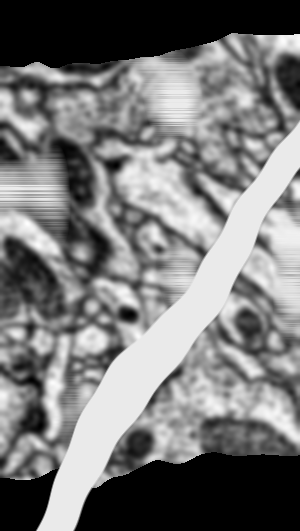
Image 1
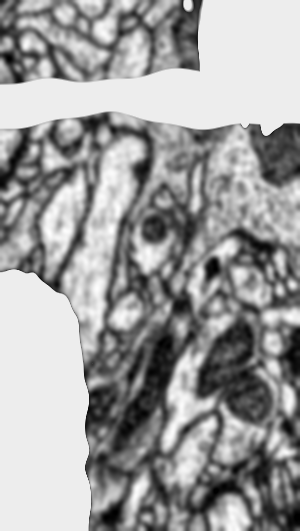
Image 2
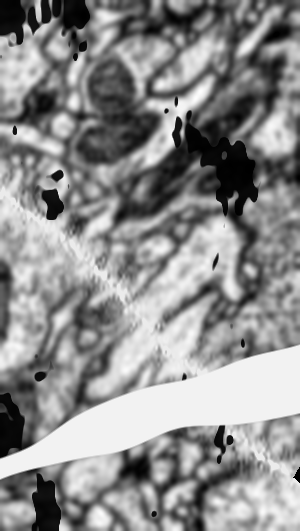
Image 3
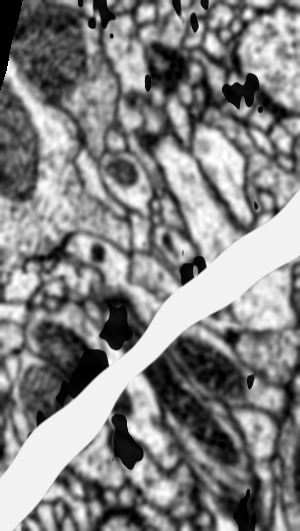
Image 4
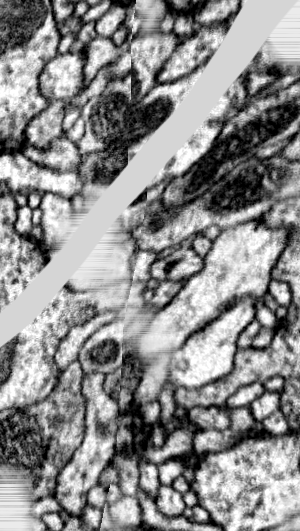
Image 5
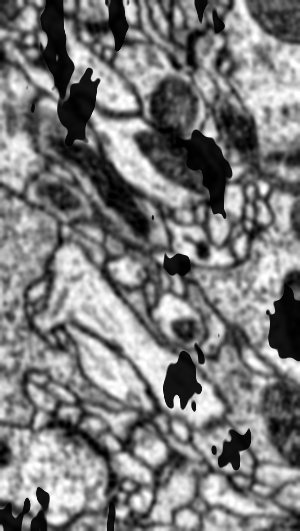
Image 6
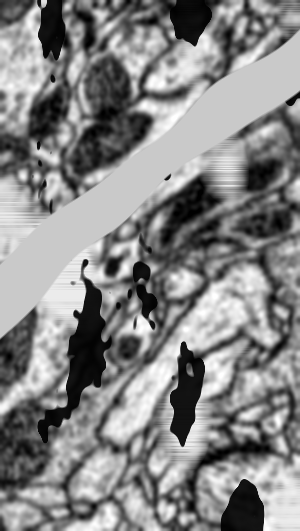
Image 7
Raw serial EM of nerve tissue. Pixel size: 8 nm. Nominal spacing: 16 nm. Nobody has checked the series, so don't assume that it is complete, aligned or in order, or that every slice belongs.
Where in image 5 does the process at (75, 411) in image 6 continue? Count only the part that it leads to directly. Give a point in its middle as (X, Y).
(241, 418)

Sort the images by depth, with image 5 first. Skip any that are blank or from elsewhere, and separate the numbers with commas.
5, 4, 1, 3, 2, 7, 6

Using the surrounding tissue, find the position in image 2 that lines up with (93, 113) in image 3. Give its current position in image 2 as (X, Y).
(253, 369)

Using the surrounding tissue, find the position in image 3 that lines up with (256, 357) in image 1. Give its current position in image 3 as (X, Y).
(71, 321)

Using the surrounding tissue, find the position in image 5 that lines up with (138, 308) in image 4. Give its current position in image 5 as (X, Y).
(192, 212)

